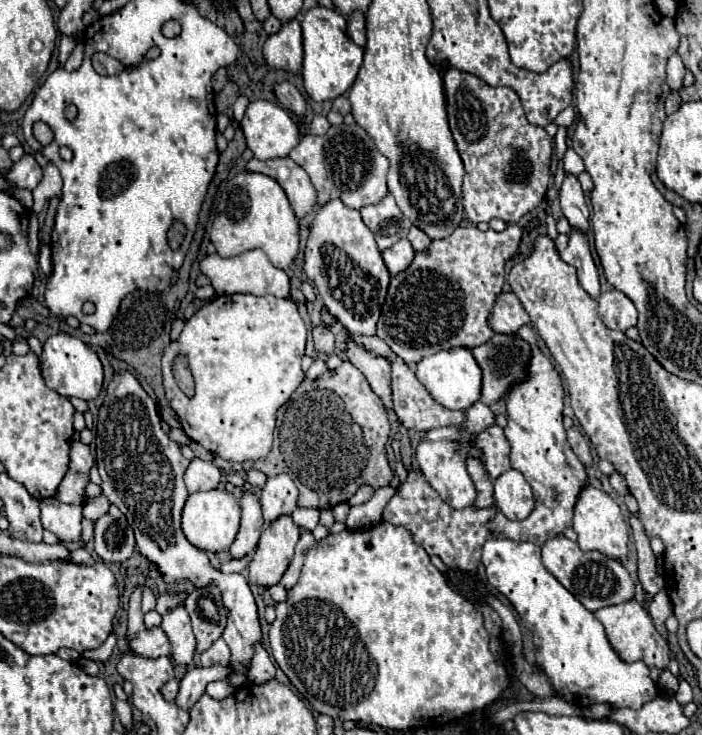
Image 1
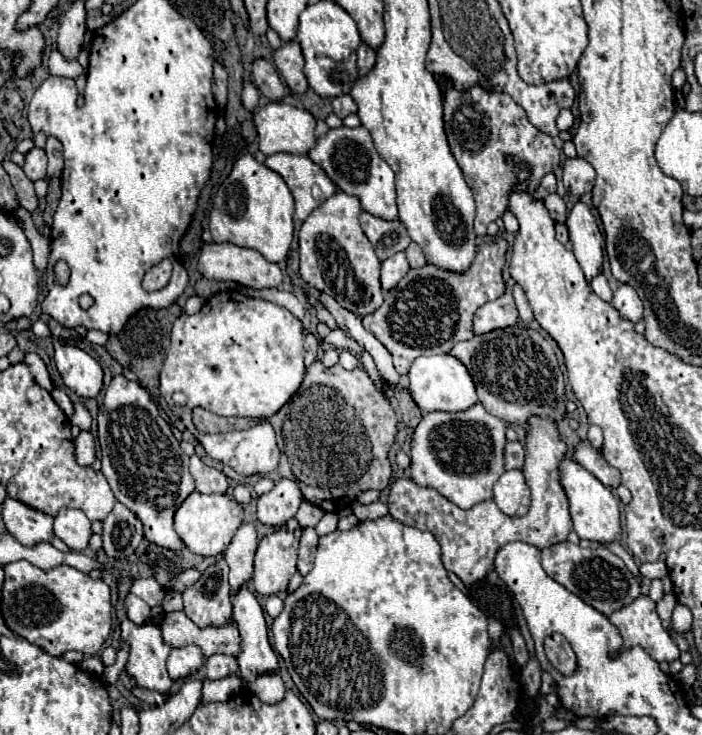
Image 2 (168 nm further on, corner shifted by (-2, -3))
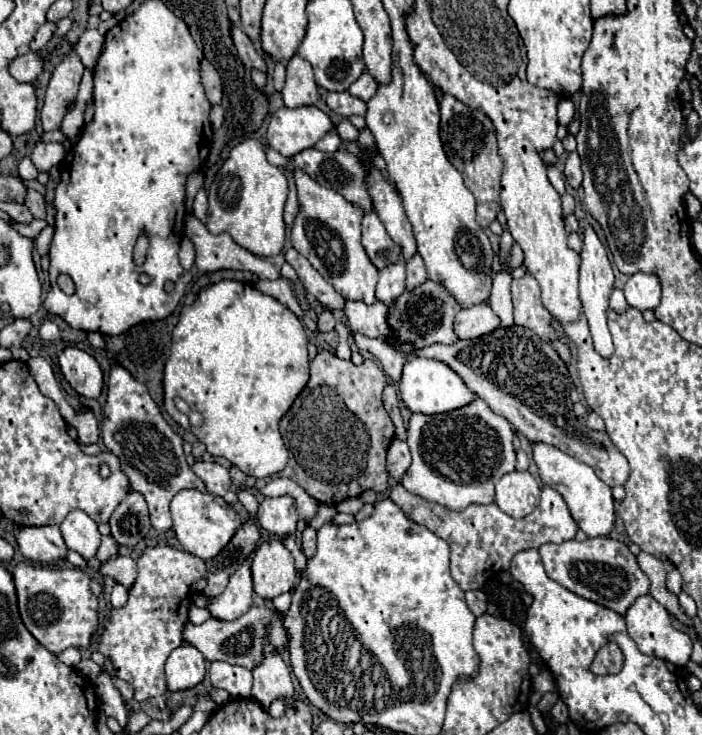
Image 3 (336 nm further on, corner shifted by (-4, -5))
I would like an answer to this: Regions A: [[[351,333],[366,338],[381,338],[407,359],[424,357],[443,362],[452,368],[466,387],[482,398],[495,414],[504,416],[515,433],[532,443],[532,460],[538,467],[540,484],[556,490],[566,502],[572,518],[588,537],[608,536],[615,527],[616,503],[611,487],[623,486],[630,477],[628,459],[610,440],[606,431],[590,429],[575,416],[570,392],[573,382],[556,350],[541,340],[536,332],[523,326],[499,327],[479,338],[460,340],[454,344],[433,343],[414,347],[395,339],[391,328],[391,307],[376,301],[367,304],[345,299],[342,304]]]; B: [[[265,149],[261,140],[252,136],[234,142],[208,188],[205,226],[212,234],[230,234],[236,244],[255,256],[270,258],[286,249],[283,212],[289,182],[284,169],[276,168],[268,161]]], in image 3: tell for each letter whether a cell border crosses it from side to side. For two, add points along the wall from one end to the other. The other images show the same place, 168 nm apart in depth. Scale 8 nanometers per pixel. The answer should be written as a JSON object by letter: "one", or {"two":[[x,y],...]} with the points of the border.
{"A":{"two":[[531,442],[544,441],[559,447],[573,457],[583,461],[610,487]]},"B":"one"}

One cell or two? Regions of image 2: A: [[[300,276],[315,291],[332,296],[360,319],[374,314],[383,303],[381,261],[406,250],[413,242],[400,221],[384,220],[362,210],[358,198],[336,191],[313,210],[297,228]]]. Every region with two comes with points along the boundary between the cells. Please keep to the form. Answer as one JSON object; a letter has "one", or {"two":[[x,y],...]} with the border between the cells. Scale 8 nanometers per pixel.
{"A":{"two":[[362,210],[358,219],[360,227],[370,242],[375,256],[380,261]]}}

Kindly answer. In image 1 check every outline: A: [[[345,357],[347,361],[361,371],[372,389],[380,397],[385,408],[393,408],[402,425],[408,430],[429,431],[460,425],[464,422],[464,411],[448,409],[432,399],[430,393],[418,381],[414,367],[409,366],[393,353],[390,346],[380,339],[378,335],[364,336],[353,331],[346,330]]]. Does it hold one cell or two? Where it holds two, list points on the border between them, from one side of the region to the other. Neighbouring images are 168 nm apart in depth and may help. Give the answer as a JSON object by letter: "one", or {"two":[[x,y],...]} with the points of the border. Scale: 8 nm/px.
{"A":{"two":[[346,338],[357,342],[371,354],[381,356],[389,364],[392,407]]}}

